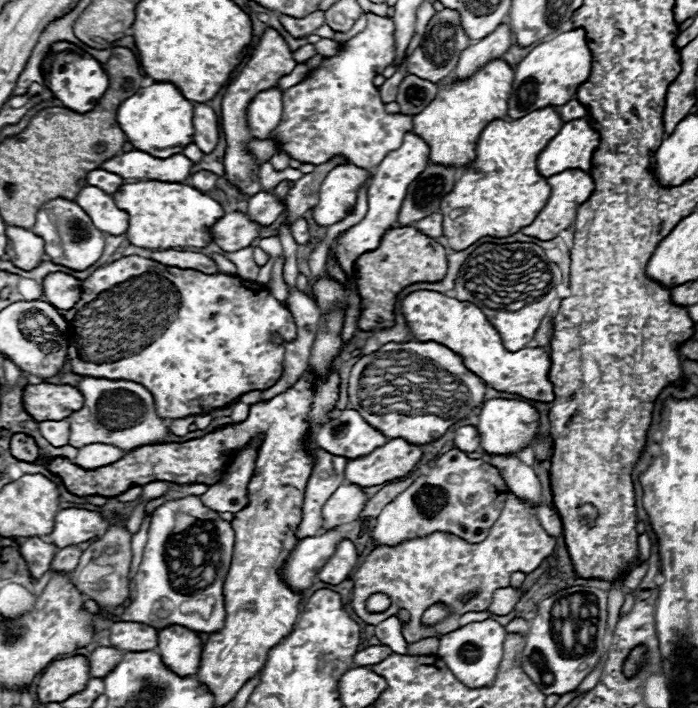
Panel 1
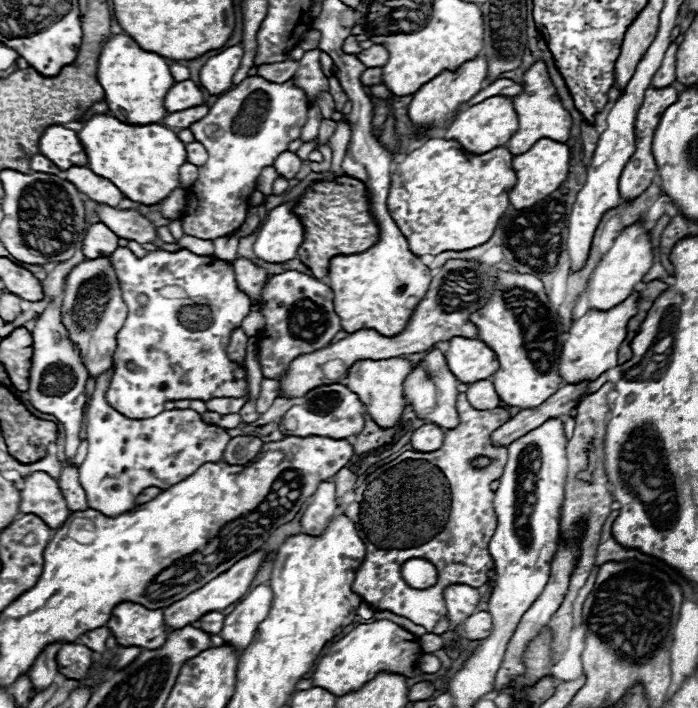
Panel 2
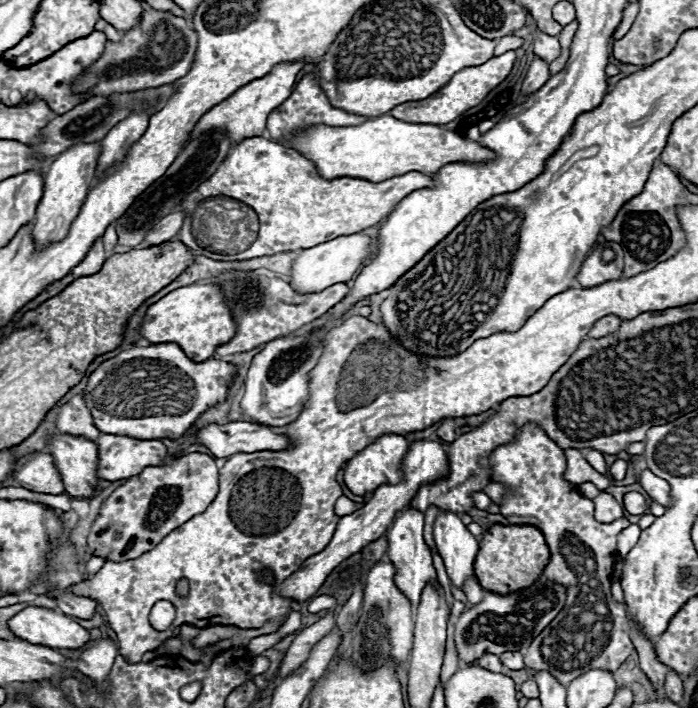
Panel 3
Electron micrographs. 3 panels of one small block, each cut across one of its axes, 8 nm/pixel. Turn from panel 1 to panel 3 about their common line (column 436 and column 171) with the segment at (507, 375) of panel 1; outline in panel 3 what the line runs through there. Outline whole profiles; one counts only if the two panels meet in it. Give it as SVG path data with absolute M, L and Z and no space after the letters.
M190 284L184 288L178 288L152 306L148 306L146 316L140 324L140 334L152 342L152 344L166 344L174 342L178 344L184 354L194 362L208 360L216 346L230 342L236 334L234 320L230 318L230 310L226 310L224 294L214 284Z

